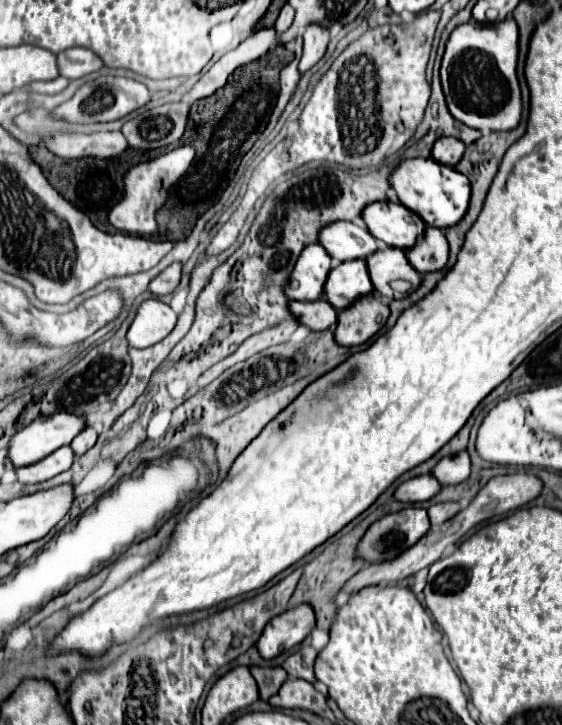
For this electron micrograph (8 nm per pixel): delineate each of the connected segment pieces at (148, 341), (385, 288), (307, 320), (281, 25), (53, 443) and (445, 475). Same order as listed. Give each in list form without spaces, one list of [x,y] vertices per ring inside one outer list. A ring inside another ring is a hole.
[[[158,298],[144,300],[138,306],[134,322],[128,328],[126,340],[132,348],[148,348],[166,338],[176,326],[176,312]]]
[[[400,248],[378,250],[366,260],[366,264],[368,264],[368,274],[374,290],[388,296],[390,300],[406,296],[390,288],[392,280],[408,280],[414,284],[414,288],[418,288],[422,282],[422,276],[410,266],[406,250],[400,250]]]
[[[324,298],[314,300],[314,302],[292,300],[290,310],[304,326],[310,326],[316,332],[328,330],[328,328],[336,326],[336,322],[338,322],[338,312],[334,310],[334,306],[328,306],[328,300],[324,300]]]
[[[284,4],[284,8],[280,10],[280,16],[278,16],[278,20],[276,20],[276,24],[274,24],[274,28],[278,30],[278,32],[284,32],[284,30],[288,30],[290,26],[292,26],[292,22],[294,22],[294,10],[292,10],[292,6],[288,6],[288,4]]]
[[[66,412],[36,418],[10,438],[6,456],[14,468],[40,462],[60,446],[70,444],[82,428],[84,418]]]
[[[460,452],[456,456],[446,456],[442,458],[434,468],[432,474],[436,474],[436,478],[442,484],[460,484],[470,476],[470,456],[468,452]]]

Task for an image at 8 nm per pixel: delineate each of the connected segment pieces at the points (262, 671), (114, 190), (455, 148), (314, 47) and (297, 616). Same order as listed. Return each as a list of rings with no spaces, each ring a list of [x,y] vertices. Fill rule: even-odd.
[[[252,666],[250,672],[258,684],[260,700],[264,700],[264,702],[268,702],[288,678],[284,668],[256,668],[256,666]]]
[[[128,148],[120,156],[114,156],[114,158],[88,158],[88,160],[80,158],[80,160],[68,160],[66,162],[58,156],[52,156],[46,150],[40,150],[40,156],[36,158],[36,162],[40,164],[48,182],[66,200],[70,200],[80,212],[84,212],[96,228],[100,228],[104,232],[116,232],[116,228],[112,228],[108,224],[108,212],[112,210],[112,206],[116,206],[116,202],[120,202],[124,198],[124,176],[126,176],[126,172],[134,164],[140,164],[142,160],[144,160],[144,152],[134,150],[134,148]]]
[[[438,138],[432,148],[432,158],[440,164],[454,168],[456,162],[460,162],[460,158],[464,156],[464,150],[466,144],[458,138]]]
[[[308,26],[304,32],[304,54],[302,60],[298,64],[298,72],[300,76],[310,70],[314,64],[318,64],[318,60],[324,56],[326,46],[328,46],[328,30],[322,26]]]
[[[308,604],[296,606],[280,616],[272,618],[264,628],[262,636],[256,642],[258,654],[264,660],[270,660],[278,654],[288,652],[290,648],[298,646],[314,628],[314,612]]]

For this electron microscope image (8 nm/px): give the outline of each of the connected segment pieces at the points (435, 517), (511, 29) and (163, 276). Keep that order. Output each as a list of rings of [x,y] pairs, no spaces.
[[[446,502],[446,504],[434,504],[428,508],[428,516],[430,516],[430,524],[432,528],[442,526],[446,520],[450,520],[452,516],[456,516],[460,512],[460,504],[456,502]]]
[[[512,18],[486,26],[474,20],[458,26],[446,44],[442,58],[442,88],[450,114],[462,124],[500,132],[512,130],[522,118],[522,94],[518,84],[518,26]]]
[[[172,264],[168,266],[164,272],[160,272],[148,286],[148,290],[154,294],[154,296],[164,296],[164,294],[170,294],[176,290],[176,286],[180,284],[180,270],[182,270],[182,264]]]

